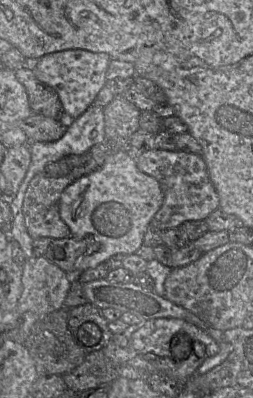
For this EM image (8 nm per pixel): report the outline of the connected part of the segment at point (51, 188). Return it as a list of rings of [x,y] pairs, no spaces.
[[[36,174],[26,190],[22,211],[25,225],[34,240],[41,237],[62,239],[71,236],[71,231],[61,219],[59,202],[62,192],[74,179],[71,176],[49,177]]]

